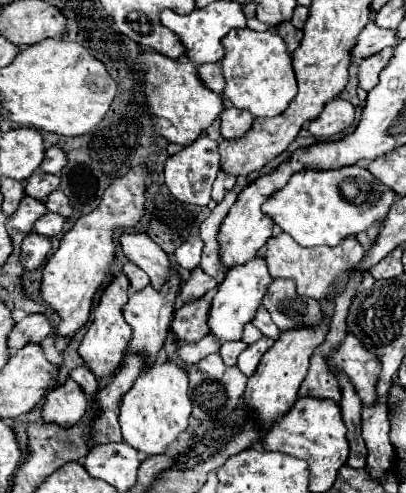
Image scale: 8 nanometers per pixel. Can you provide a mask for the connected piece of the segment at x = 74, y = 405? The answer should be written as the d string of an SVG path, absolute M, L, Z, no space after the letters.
M67 379L63 385L47 393L41 407L41 419L45 423L55 423L59 427L73 427L83 419L85 411L87 395L73 379Z

